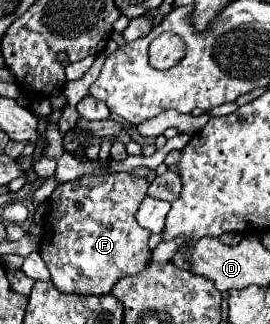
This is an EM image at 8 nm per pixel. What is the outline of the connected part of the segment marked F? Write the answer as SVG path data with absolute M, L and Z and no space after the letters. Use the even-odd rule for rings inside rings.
M135 173L83 175L77 181L57 185L49 197L51 211L43 225L39 253L59 291L107 295L121 277L135 275L147 267L151 261L151 249L147 247L151 233L135 219L147 187L149 183Z

